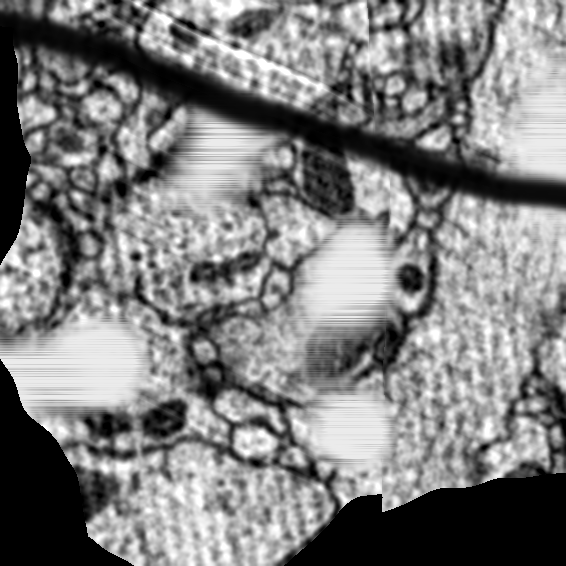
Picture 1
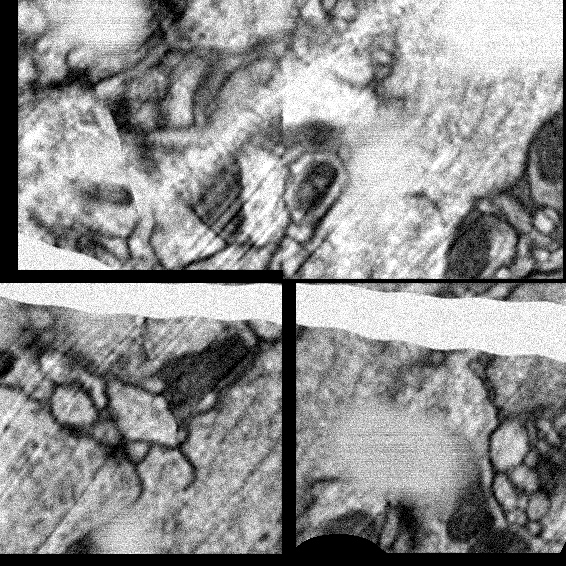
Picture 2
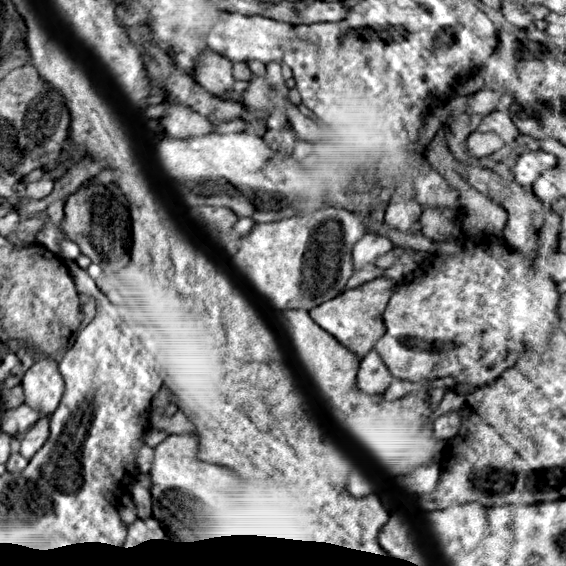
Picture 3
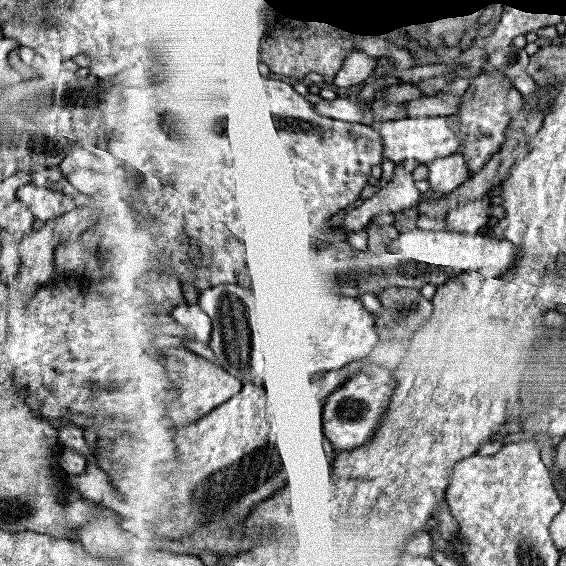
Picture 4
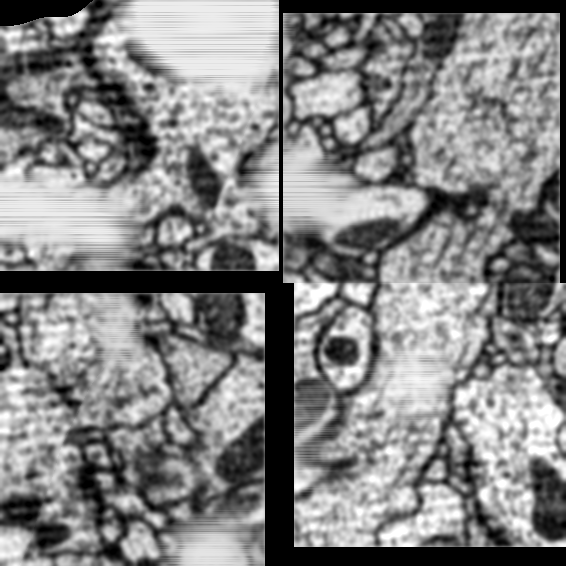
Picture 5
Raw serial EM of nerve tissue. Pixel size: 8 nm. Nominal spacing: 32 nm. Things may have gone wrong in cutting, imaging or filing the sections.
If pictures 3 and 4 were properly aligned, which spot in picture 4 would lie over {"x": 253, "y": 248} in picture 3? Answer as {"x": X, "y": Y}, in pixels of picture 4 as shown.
{"x": 355, "y": 324}

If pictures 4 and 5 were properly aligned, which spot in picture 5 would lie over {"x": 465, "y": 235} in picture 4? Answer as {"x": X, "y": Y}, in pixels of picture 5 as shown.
{"x": 373, "y": 187}

